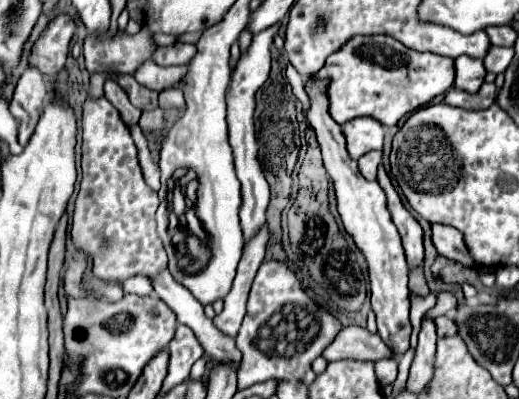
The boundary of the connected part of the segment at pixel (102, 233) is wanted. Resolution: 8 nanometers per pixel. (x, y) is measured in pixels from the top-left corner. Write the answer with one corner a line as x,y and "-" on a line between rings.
105,97
87,99
85,105
83,105
83,159
81,159
81,171
83,171
83,175
81,175
79,195
75,199
71,235
73,235
75,247
93,257
95,275
101,277
101,279
115,279
119,283
123,283
125,279
129,279
133,275
147,275
153,281
155,293
175,311
177,321
193,329
193,333
197,335
205,353
219,363
235,363
235,367
239,367
241,355
239,355
239,349
235,347
235,339
231,339
229,335
223,335
213,325
213,321
209,317
205,317
203,305
191,295
191,291
187,287
177,283
167,269
167,253
165,253
163,243
161,243
161,239
157,235
157,229
155,229
155,211
159,207
159,197
145,183
145,179
141,175
141,167
139,167
139,159
137,159
137,147
131,139
129,127
123,123
119,111
115,111
115,107

